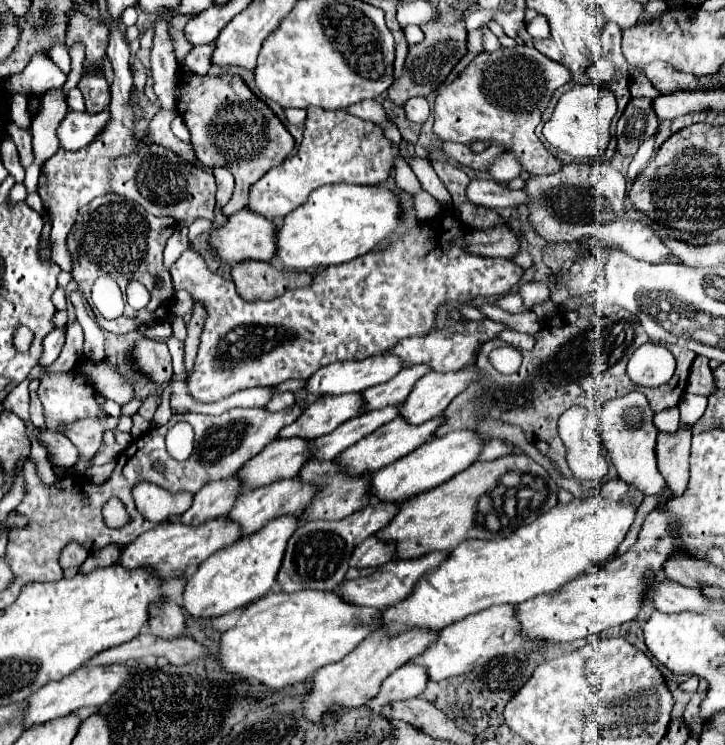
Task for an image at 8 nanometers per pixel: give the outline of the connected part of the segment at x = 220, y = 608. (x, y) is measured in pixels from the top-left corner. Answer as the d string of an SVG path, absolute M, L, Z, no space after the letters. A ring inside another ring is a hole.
M297 515L273 519L271 523L267 523L267 527L263 527L255 535L249 535L247 539L239 539L231 547L211 555L187 579L187 585L183 591L183 603L181 603L183 609L187 609L187 613L191 617L213 619L213 617L221 617L229 611L235 611L239 607L245 607L245 605L253 603L255 599L267 595L271 585L275 583L277 571L281 567L285 543L297 527L299 527Z

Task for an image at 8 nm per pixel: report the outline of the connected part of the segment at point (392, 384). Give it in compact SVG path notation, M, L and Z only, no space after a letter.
M403 367L387 383L369 387L367 391L361 393L363 395L363 411L375 411L375 409L403 403L403 399L407 399L407 395L409 395L411 387L425 373L427 373L427 367Z

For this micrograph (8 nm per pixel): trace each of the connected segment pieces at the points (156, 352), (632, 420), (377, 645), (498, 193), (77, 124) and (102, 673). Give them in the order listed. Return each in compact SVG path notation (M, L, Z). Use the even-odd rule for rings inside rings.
M151 339L137 341L133 349L133 363L137 369L147 373L159 385L167 383L173 375L169 349L165 343L159 343L159 341L151 341Z
M627 393L621 399L611 399L601 407L599 413L599 437L619 473L619 479L635 485L643 495L659 495L659 509L665 507L665 479L659 475L655 465L655 439L657 429L653 425L653 411L643 393Z
M383 631L369 635L341 661L331 663L313 675L311 691L303 699L303 717L313 725L319 725L327 715L333 713L333 707L357 709L365 705L371 697L377 695L383 679L389 677L407 659L419 655L419 651L423 651L423 647L427 647L427 643L435 639L435 635L437 631L405 631L403 635L395 637L387 637Z
M473 179L473 183L467 187L467 195L473 203L491 209L531 203L527 191L511 191L509 187L503 187L493 179Z
M77 111L67 113L67 117L61 121L57 129L61 147L67 151L77 151L81 147L91 145L97 139L97 135L105 129L109 119L111 119L109 111L101 111L95 115L77 113Z
M107 665L107 667L81 667L79 671L71 673L67 679L61 679L59 683L47 683L35 695L27 697L27 711L23 715L23 729L31 729L35 725L43 725L47 721L77 713L81 707L95 707L99 703L105 703L105 699L111 697L111 691L119 687L127 679L127 667L121 665Z

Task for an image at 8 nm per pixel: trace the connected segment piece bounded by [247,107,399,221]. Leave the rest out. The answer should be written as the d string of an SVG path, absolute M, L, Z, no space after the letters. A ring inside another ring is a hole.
M321 107L307 109L307 121L303 131L303 141L295 157L285 159L281 165L267 171L257 183L251 185L247 209L279 221L287 211L299 207L307 201L307 195L329 183L351 183L351 185L377 185L387 179L393 169L393 159L399 153L383 137L381 127L371 121L353 117L345 109L325 111Z

